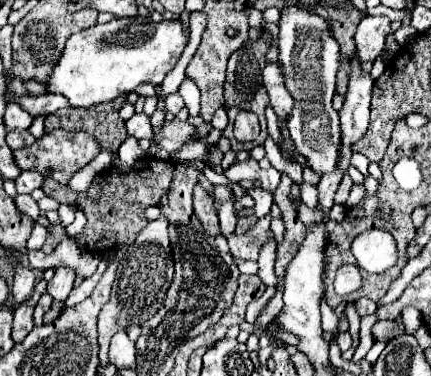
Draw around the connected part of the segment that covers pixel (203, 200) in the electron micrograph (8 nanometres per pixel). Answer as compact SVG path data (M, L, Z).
M199 184L195 186L195 194L193 194L193 210L195 210L195 216L199 218L199 222L203 224L203 228L211 236L217 236L219 234L219 220L217 220L213 200Z

